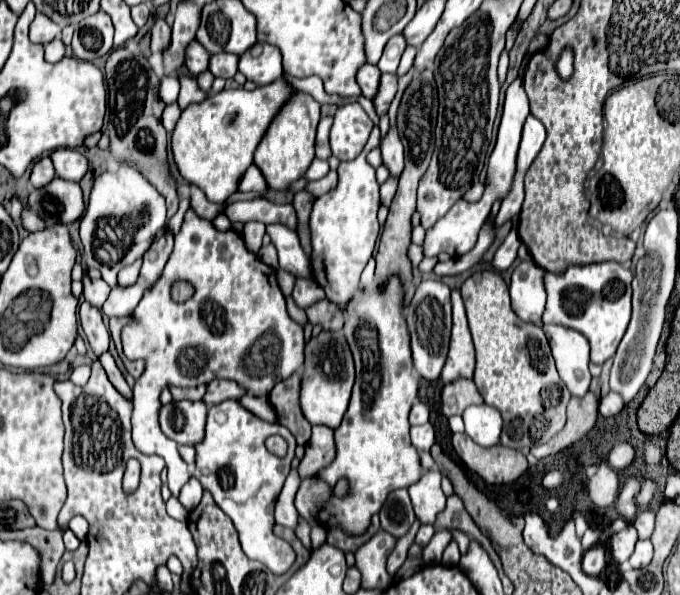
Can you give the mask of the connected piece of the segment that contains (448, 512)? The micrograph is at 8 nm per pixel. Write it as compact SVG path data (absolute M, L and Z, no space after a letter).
M451 494L451 496L447 498L445 510L443 510L441 514L437 514L435 528L447 528L447 530L459 528L459 530L463 530L469 538L477 540L477 542L489 552L493 564L495 564L499 570L503 568L503 566L501 566L501 558L497 558L497 554L495 554L495 548L493 548L493 544L491 544L491 538L485 536L485 534L479 530L479 526L473 522L473 518L471 518L469 512L465 510L465 506L463 506L463 502L461 502L461 498L459 498L457 494Z

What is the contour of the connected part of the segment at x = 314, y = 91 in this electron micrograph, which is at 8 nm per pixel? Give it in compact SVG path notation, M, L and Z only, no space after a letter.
M283 73L283 78L287 80L290 84L293 84L297 90L303 91L311 95L315 100L317 100L321 105L324 104L335 104L337 106L342 106L347 103L356 102L358 97L340 97L338 95L329 95L324 91L323 81L316 75L298 79Z

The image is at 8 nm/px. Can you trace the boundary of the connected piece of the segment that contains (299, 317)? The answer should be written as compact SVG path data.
M291 296L287 298L287 310L289 310L289 316L291 316L291 318L293 318L295 322L299 322L301 326L305 326L305 324L309 322L309 320L307 320L307 314L305 314L305 310L301 310L301 308L297 308Z

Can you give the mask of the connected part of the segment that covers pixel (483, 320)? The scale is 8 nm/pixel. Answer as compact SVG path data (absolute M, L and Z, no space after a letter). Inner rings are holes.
M495 270L475 272L471 278L467 278L465 284L461 286L461 296L465 302L469 328L471 328L475 352L477 352L477 368L475 368L473 380L477 390L485 398L485 404L497 408L503 416L501 444L507 448L521 450L525 446L531 448L535 444L547 442L565 426L565 408L571 394L555 370L555 362L543 330L535 324L525 324L523 320L517 318L517 314L511 310L511 304L509 304L509 288Z

